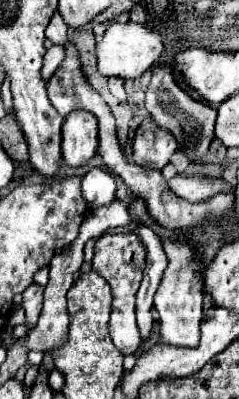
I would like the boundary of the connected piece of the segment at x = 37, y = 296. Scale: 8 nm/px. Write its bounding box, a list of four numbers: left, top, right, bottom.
[23,284,43,332]

